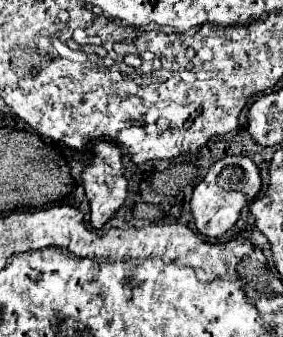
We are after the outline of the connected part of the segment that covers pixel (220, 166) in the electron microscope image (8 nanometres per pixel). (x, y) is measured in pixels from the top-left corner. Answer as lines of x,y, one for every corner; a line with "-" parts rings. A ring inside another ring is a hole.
227,155
211,165
203,181
199,181
191,195
191,215
195,219
195,227
205,237
219,237
225,231
229,231
235,221
239,219
241,209
255,199
255,195
261,189
261,177
257,165
251,161
251,157
243,155

